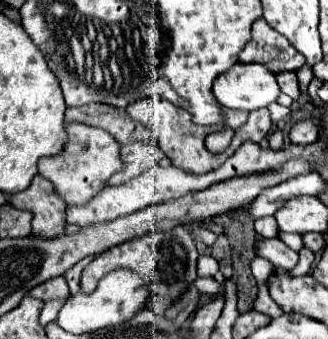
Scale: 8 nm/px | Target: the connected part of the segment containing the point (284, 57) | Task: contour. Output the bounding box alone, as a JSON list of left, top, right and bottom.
[240,19,306,73]

